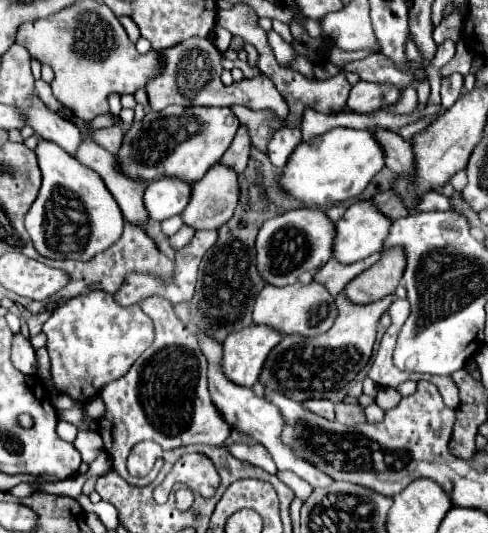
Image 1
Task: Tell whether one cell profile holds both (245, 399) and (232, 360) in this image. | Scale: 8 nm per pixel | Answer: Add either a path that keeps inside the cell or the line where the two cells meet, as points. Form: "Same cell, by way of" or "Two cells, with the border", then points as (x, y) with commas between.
Two cells, with the border (222, 342), (222, 345), (224, 346), (222, 367), (224, 373), (227, 375), (227, 378), (235, 382), (236, 385), (252, 388)

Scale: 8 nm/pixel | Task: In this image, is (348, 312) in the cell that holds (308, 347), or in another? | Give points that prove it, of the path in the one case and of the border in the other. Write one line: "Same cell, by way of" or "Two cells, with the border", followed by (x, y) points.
Same cell, by way of (326, 339)

